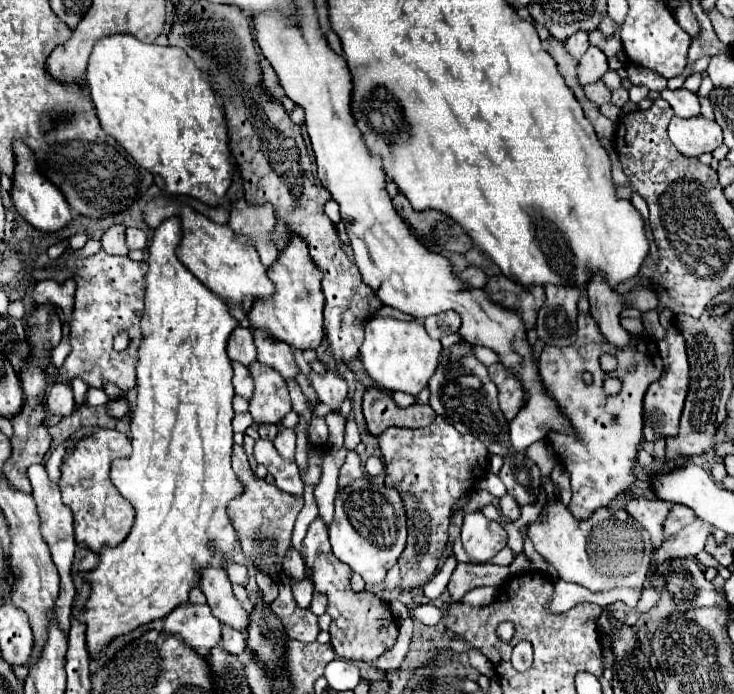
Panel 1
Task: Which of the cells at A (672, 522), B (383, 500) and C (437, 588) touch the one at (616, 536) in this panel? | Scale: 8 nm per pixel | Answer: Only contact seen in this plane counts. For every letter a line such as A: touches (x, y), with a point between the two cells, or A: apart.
A: apart
B: apart
C: apart

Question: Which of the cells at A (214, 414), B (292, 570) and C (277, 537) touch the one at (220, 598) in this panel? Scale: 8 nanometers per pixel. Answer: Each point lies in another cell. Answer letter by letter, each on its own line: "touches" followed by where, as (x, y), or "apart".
A: touches (201, 572)
B: apart
C: apart

